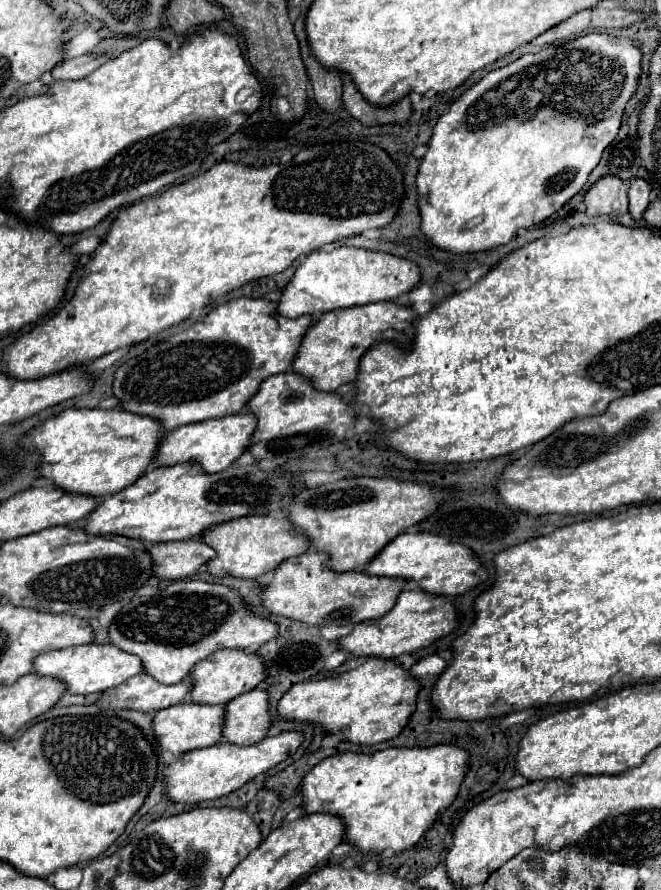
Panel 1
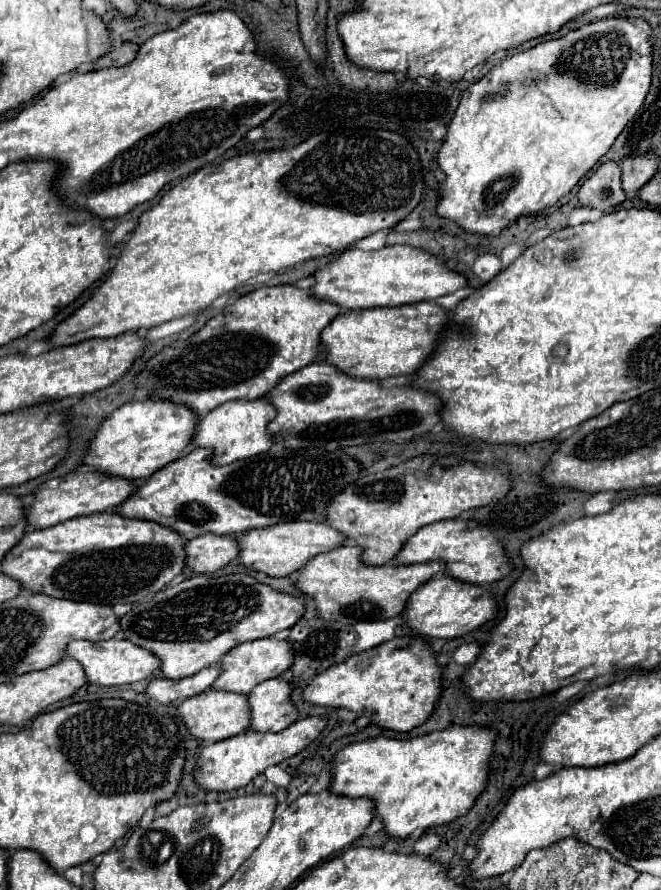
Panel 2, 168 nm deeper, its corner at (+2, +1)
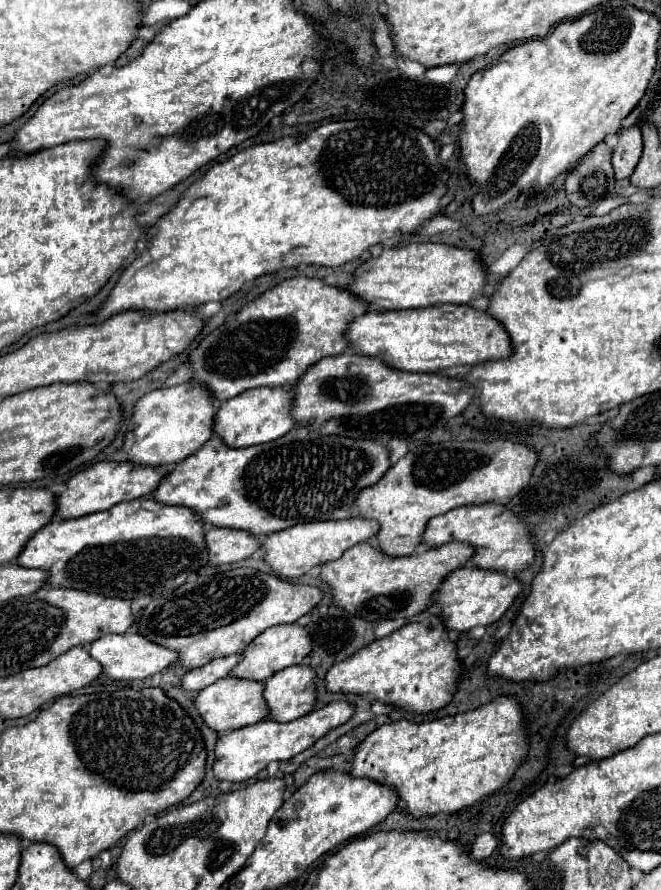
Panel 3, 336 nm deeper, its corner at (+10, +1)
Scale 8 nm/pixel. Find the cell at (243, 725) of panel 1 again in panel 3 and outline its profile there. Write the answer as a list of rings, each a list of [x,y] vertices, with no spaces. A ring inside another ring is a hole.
[[[294,665],[266,679],[264,689],[270,707],[268,719],[278,723],[308,715],[316,705],[316,671],[308,665]]]

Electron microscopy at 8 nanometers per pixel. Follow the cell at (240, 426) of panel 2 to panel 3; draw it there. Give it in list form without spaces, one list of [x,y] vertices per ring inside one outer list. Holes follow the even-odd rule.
[[[286,387],[248,389],[240,393],[238,397],[228,399],[226,403],[220,405],[220,411],[216,415],[214,433],[222,437],[228,447],[250,447],[250,445],[274,441],[296,427],[296,421],[290,415],[292,399],[294,399],[294,391]]]

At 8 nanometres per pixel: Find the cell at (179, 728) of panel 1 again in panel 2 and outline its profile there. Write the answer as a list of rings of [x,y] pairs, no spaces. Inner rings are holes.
[[[214,689],[188,697],[180,705],[176,705],[176,717],[186,725],[188,733],[198,741],[198,745],[210,745],[234,737],[246,731],[246,725],[250,721],[250,713],[246,713],[246,695],[214,691]]]

